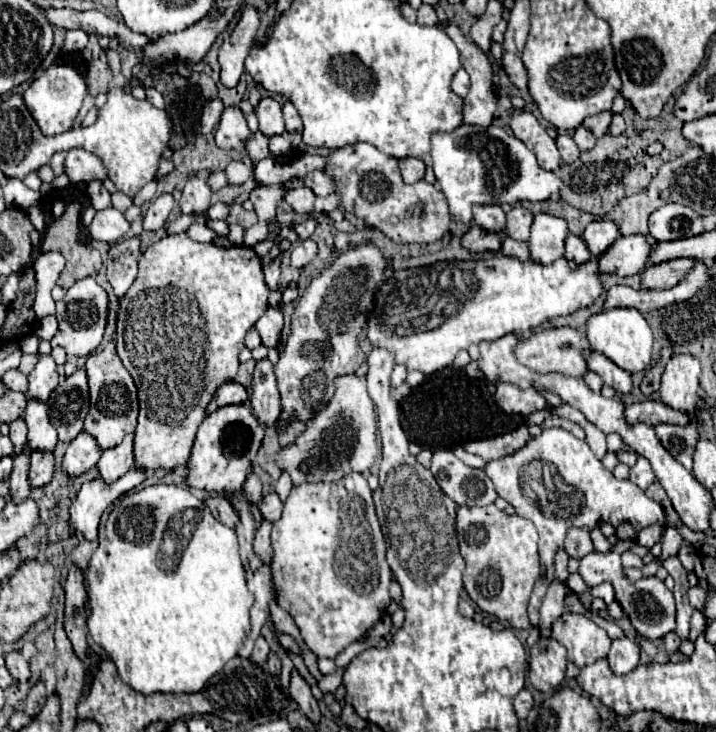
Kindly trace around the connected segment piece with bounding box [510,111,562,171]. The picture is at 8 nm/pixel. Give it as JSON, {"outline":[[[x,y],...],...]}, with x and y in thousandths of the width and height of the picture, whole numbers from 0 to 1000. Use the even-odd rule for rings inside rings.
{"outline":[[[721,154],[712,165],[712,176],[721,190],[726,190],[740,206],[749,212],[751,225],[763,234],[774,234],[782,228],[785,217],[779,212],[777,195],[771,187],[763,184],[763,179],[754,173],[751,163],[743,154]]]}

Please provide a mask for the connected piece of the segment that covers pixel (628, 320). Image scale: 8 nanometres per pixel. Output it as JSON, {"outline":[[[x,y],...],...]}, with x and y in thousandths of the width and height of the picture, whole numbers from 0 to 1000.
{"outline":[[[852,422],[832,428],[818,441],[818,458],[827,480],[841,482],[855,496],[877,510],[894,510],[908,499],[911,490],[911,449],[888,422]]]}

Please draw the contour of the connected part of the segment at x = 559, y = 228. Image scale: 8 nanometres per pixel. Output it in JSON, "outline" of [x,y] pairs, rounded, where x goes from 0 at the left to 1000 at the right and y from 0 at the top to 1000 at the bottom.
{"outline":[[[763,291],[746,294],[743,318],[737,327],[740,354],[754,362],[768,362],[788,348],[788,327],[793,321],[793,307],[782,296]]]}

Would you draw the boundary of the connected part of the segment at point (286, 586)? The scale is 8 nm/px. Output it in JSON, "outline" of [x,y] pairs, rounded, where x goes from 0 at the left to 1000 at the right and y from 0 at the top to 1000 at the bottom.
{"outline":[[[489,646],[466,660],[411,663],[397,687],[394,706],[380,720],[380,747],[380,794],[385,821],[411,843],[427,884],[444,900],[466,900],[489,878],[506,873],[539,837],[545,824],[542,799],[547,794],[547,780],[539,769],[539,739],[522,698],[520,668],[508,649]]]}

